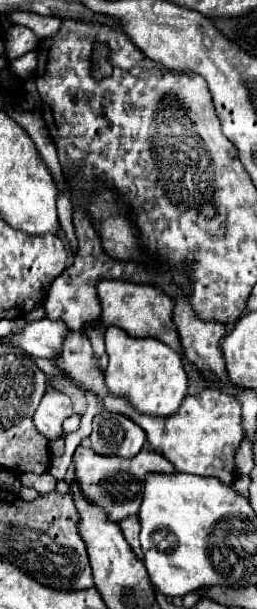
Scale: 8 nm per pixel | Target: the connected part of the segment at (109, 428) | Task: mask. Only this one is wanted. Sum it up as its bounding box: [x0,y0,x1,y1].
[90,409,146,457]

